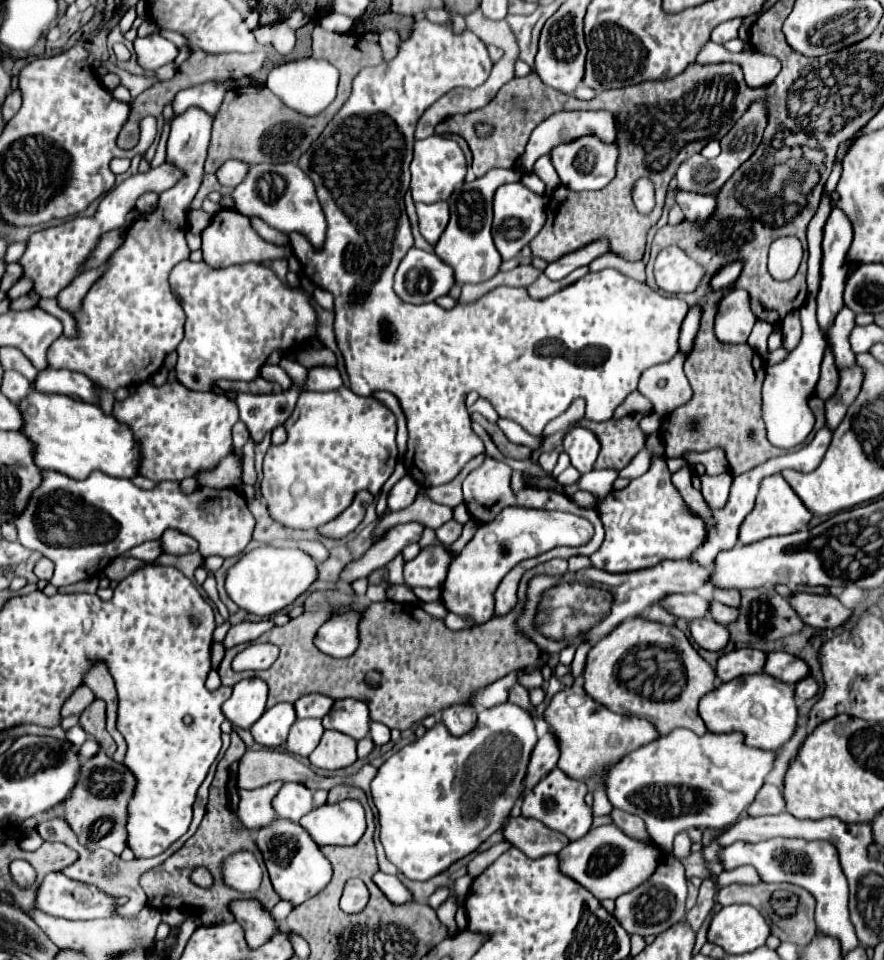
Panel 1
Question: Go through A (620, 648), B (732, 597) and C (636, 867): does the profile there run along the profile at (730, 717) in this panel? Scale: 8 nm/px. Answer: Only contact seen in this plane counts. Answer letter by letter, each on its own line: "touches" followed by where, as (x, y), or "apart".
A: touches (699, 704)
B: apart
C: apart

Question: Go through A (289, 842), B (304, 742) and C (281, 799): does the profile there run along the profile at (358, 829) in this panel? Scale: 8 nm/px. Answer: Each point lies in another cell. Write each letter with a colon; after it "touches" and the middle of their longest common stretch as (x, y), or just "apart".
A: touches (310, 834)
B: apart
C: touches (306, 813)

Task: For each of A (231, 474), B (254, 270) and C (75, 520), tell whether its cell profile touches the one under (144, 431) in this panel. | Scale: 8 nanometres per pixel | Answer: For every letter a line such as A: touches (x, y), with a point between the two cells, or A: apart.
A: touches (215, 466)
B: touches (191, 388)
C: touches (168, 479)

